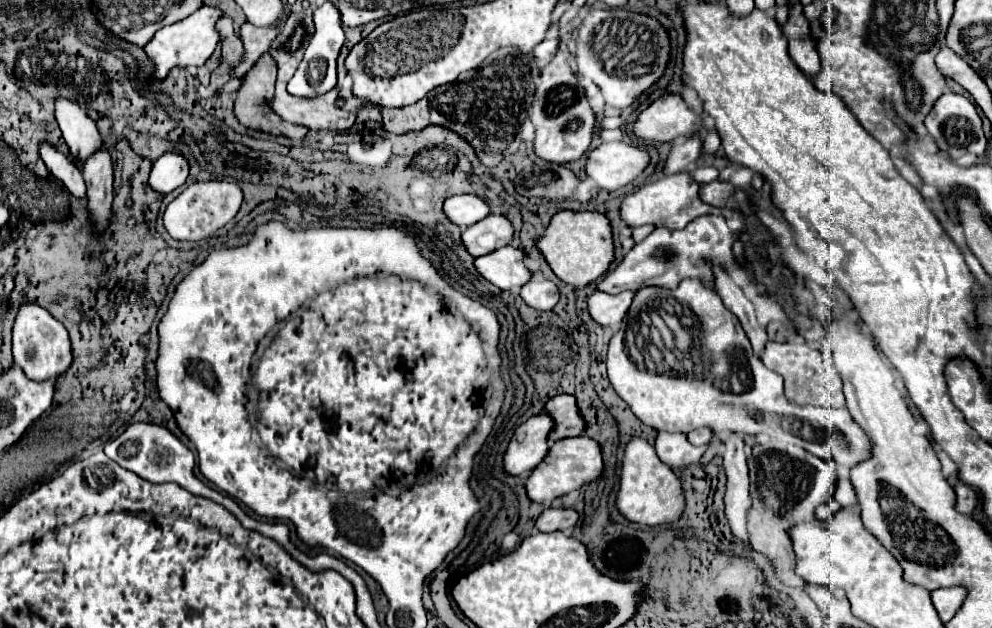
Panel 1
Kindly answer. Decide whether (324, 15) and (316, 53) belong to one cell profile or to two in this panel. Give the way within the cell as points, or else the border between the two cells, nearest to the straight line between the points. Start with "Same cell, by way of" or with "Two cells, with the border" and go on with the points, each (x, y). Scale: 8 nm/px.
Same cell, by way of (326, 34)

